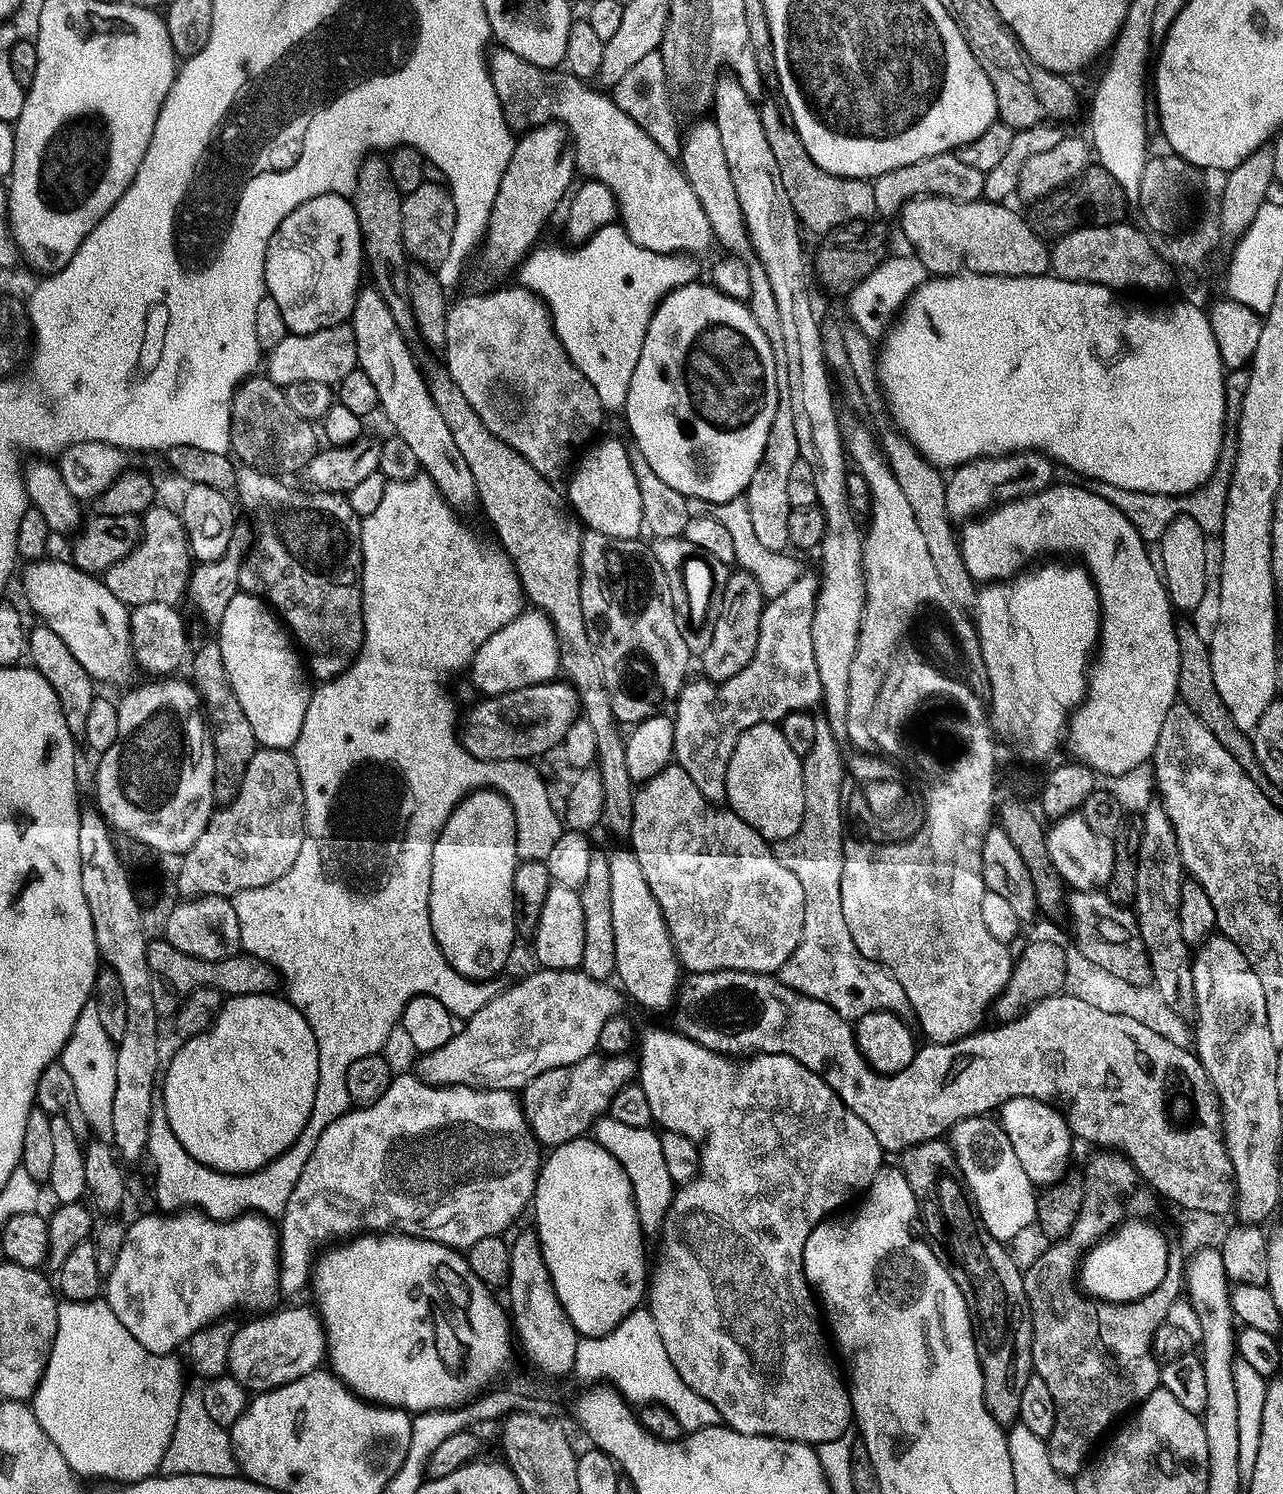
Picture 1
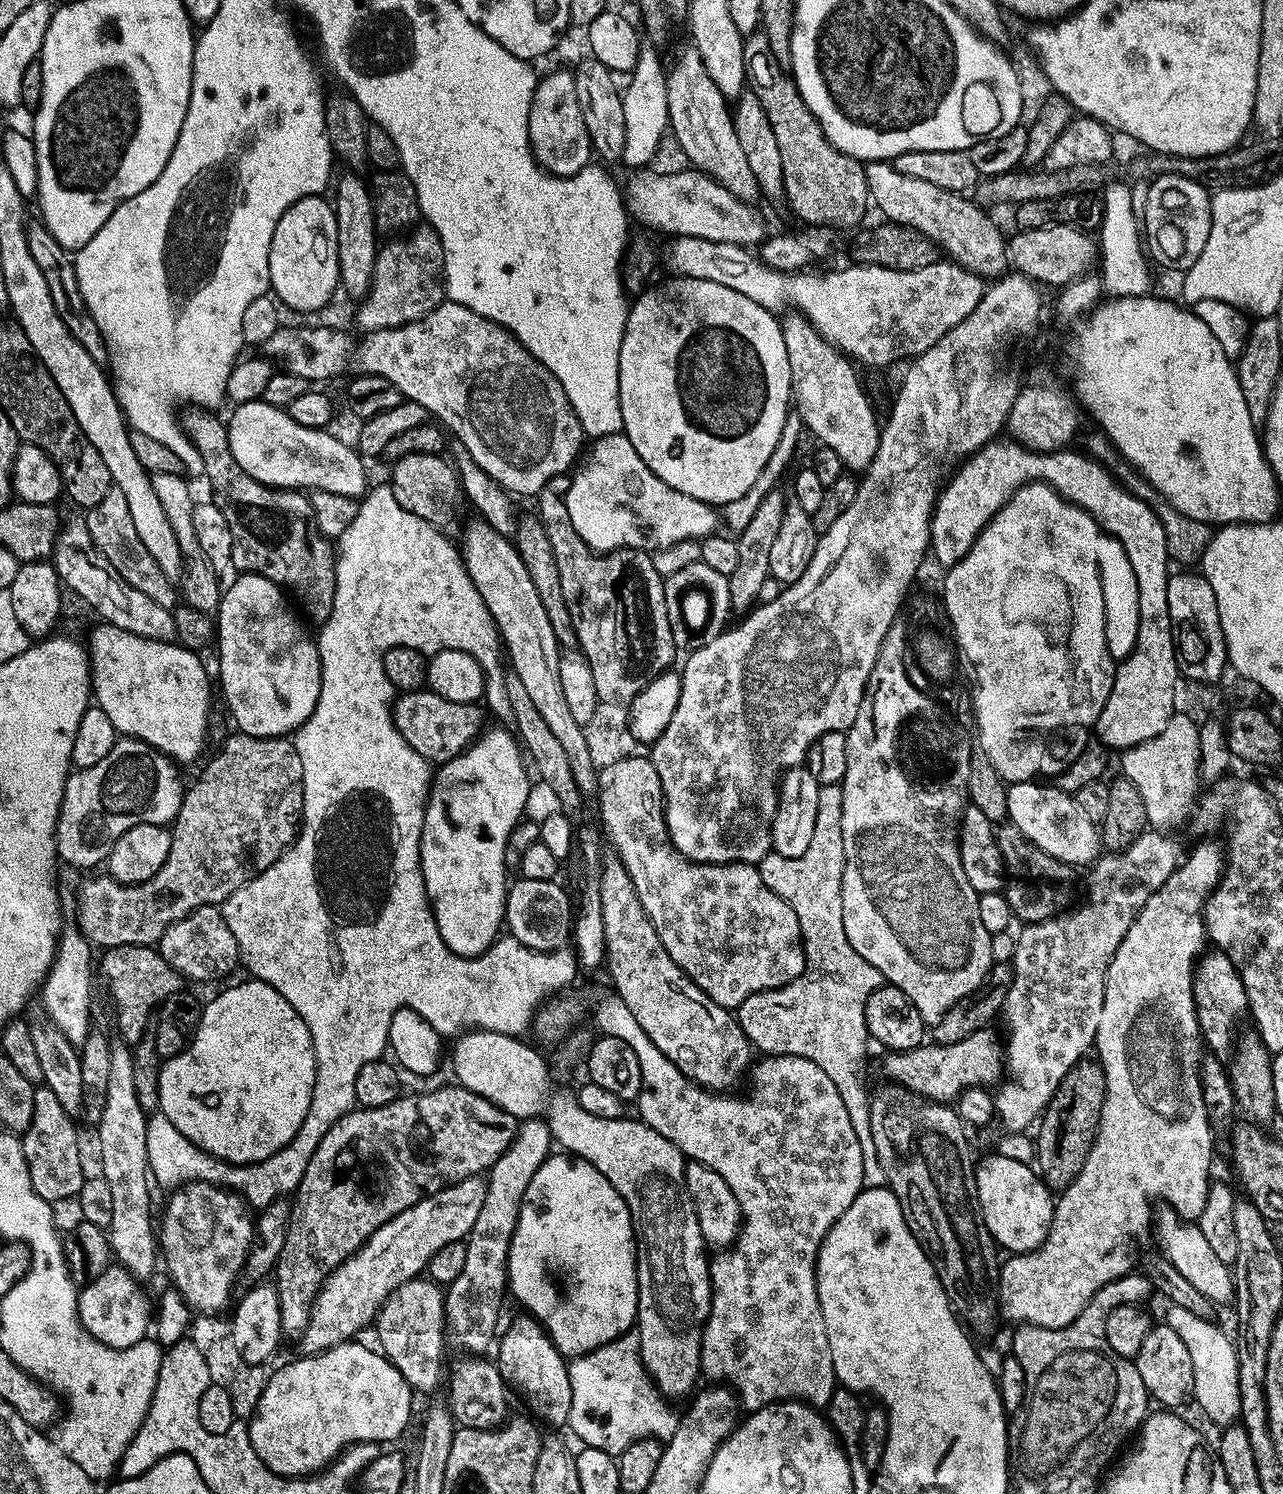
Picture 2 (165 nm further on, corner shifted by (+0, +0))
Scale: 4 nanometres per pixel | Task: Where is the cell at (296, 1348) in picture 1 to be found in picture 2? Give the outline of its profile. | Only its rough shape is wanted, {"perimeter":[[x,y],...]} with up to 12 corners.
{"perimeter":[[471,1176],[390,1218],[320,1287],[304,1354],[349,1343],[467,1237]]}

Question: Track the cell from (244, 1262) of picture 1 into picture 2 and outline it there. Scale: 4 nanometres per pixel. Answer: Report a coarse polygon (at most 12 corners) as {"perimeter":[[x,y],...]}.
{"perimeter":[[109,1266],[78,1292],[80,1323],[129,1348],[149,1335],[141,1281]]}

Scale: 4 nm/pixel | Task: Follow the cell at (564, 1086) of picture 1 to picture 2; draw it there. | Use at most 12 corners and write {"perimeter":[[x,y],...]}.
{"perimeter":[[459,1086],[357,1107],[291,1201],[274,1283],[299,1337],[328,1275],[487,1173],[517,1117]]}

